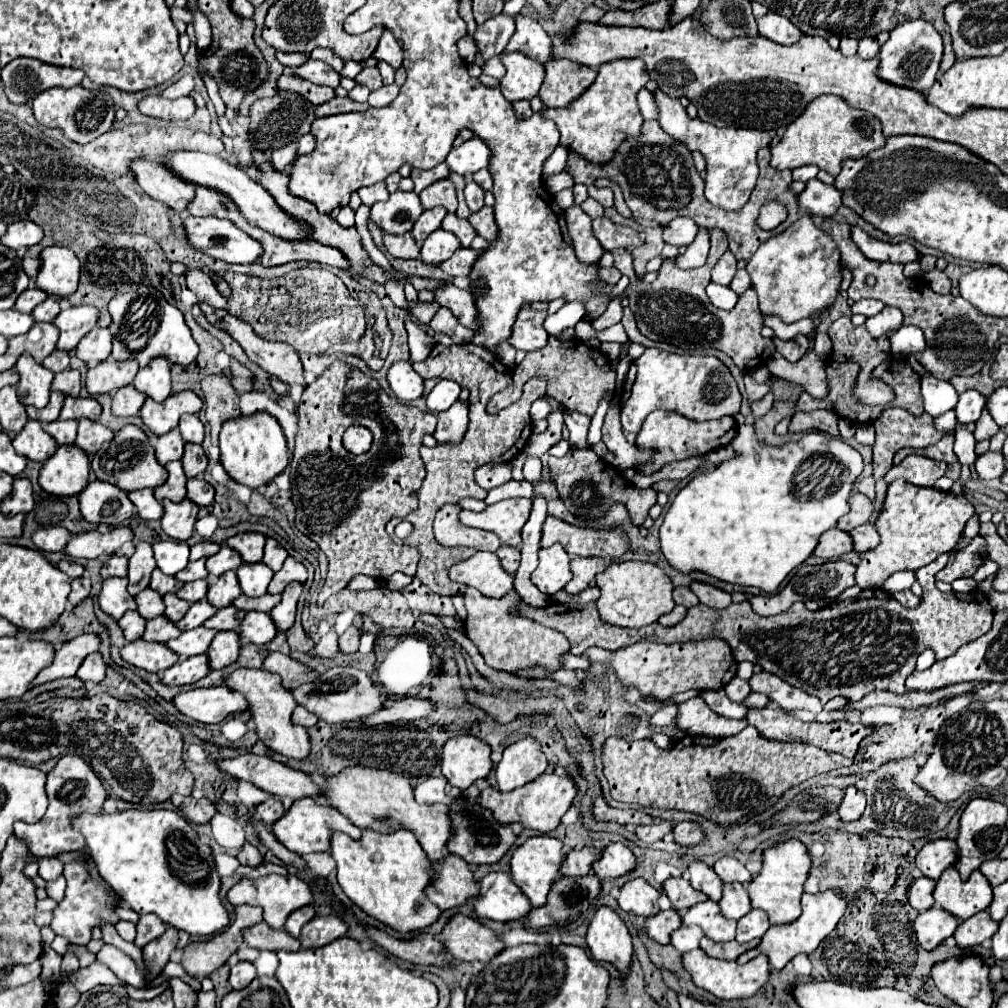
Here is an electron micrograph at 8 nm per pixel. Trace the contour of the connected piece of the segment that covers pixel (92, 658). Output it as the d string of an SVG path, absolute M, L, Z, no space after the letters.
M93 652L83 660L81 668L77 670L77 676L83 678L83 682L101 682L105 678L105 670L107 670L107 664L103 662L101 654Z

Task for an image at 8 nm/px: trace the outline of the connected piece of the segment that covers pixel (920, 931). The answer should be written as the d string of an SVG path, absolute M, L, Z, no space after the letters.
M933 906L929 910L919 912L913 926L915 926L917 942L925 950L933 950L937 944L941 944L945 938L949 938L955 932L959 920L953 914L947 914L947 910Z

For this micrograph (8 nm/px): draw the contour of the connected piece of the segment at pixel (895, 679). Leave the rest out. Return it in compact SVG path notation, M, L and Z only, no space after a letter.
M954 550L944 553L916 571L917 581L923 590L921 604L917 608L903 608L891 594L875 588L863 590L855 600L829 604L815 612L807 610L803 602L795 602L791 610L777 614L775 618L755 614L747 600L723 610L697 604L687 610L687 616L679 624L669 628L659 626L659 622L643 628L611 626L599 618L595 602L585 604L581 610L559 612L555 606L535 608L525 600L519 600L515 610L535 618L535 622L543 622L545 626L563 632L571 644L571 654L583 654L591 646L619 650L639 640L673 644L721 638L731 646L737 662L749 660L759 664L765 672L771 672L791 686L817 696L823 704L827 704L833 696L859 700L877 688L903 694L907 690L905 680L915 670L915 660L925 648L933 648L937 660L943 660L955 654L959 646L979 638L991 628L993 608L985 594L977 590L971 594L937 590L935 574L945 567L953 554Z

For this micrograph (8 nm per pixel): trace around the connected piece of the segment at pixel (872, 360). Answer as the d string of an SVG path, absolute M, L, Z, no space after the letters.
M841 316L829 328L833 352L841 352L847 360L861 364L861 372L871 372L891 356L889 338L873 338L865 326L853 326L851 316Z

